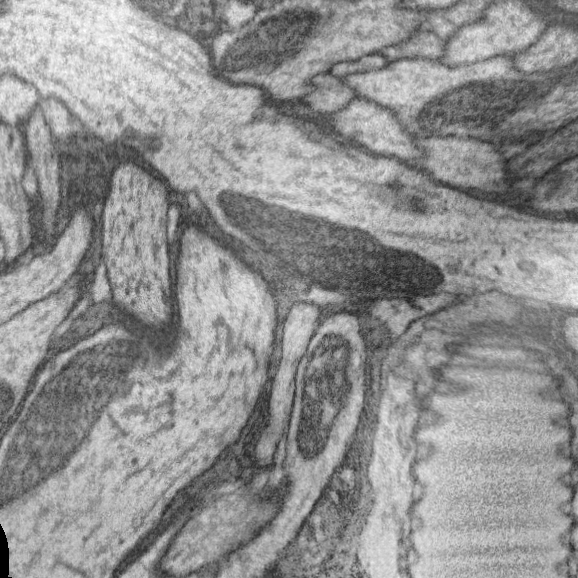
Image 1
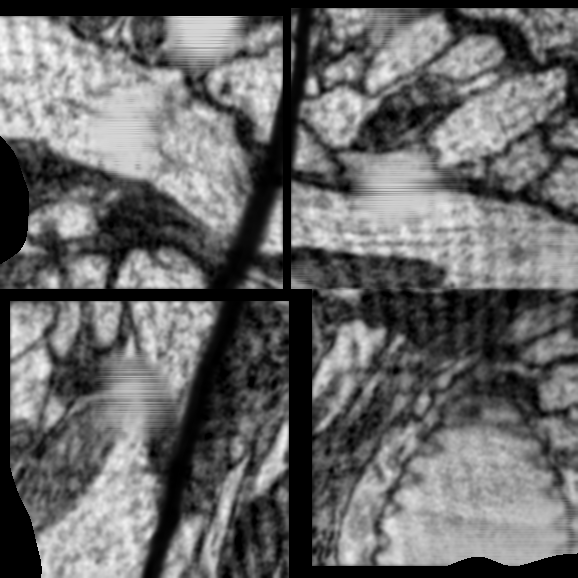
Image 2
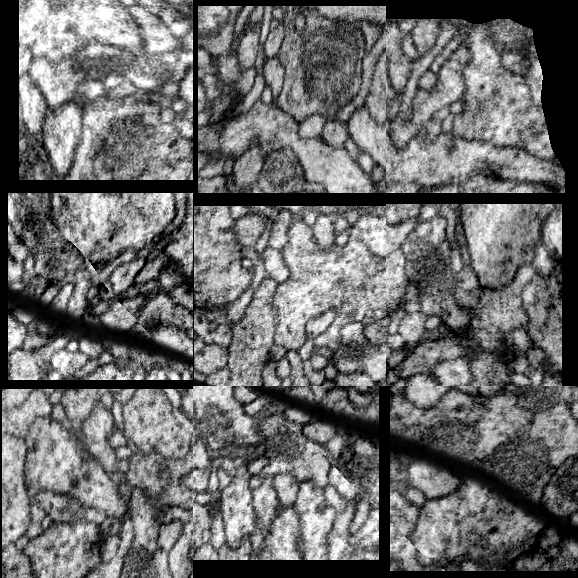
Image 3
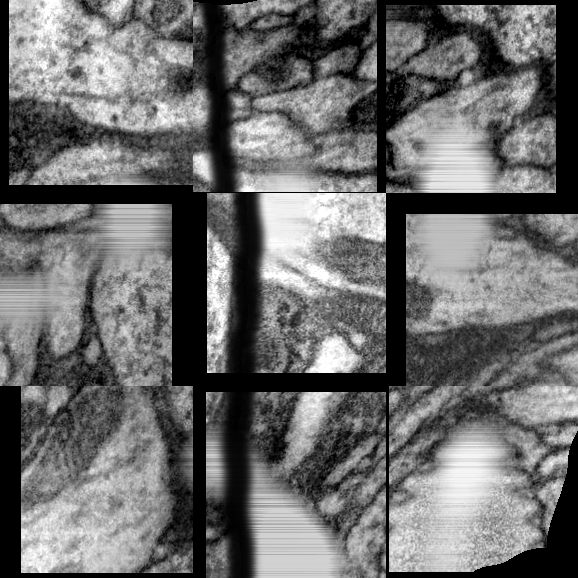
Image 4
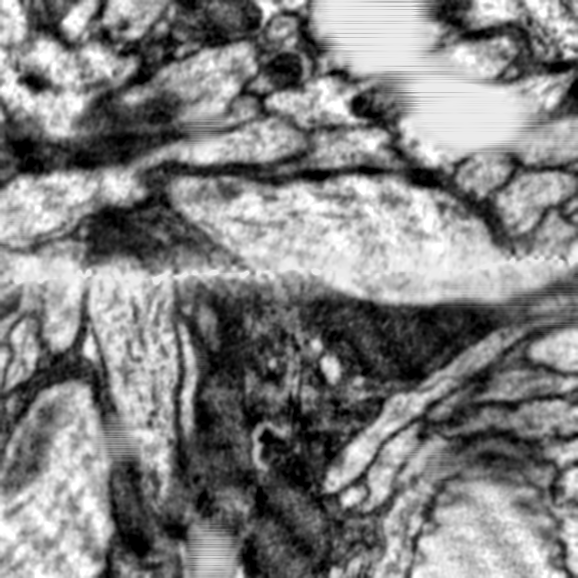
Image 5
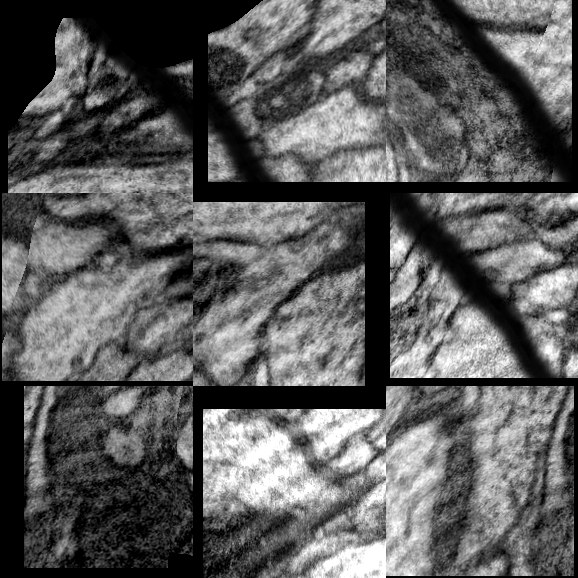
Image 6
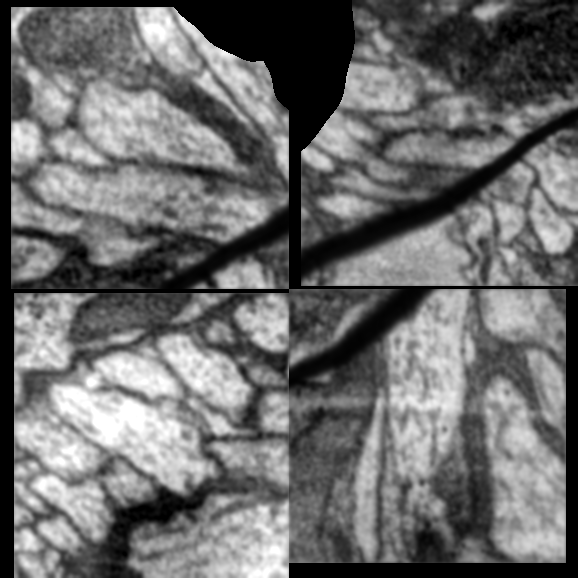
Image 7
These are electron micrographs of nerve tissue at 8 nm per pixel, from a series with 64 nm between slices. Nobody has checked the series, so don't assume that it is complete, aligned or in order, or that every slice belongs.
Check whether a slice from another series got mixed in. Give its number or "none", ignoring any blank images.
3

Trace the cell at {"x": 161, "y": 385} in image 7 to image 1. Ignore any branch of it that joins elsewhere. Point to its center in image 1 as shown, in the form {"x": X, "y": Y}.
{"x": 560, "y": 47}

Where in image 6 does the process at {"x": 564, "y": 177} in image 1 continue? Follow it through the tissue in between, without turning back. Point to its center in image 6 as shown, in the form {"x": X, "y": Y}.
{"x": 325, "y": 431}

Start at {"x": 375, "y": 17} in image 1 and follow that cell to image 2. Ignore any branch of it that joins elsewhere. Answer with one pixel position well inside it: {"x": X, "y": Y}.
{"x": 262, "y": 91}

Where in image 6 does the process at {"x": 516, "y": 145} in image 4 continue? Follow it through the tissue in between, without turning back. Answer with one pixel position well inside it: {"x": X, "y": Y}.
{"x": 163, "y": 329}

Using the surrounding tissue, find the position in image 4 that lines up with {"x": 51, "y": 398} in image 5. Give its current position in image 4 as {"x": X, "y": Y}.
{"x": 90, "y": 402}

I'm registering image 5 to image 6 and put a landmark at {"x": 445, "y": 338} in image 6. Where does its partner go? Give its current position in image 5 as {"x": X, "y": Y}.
{"x": 419, "y": 556}

